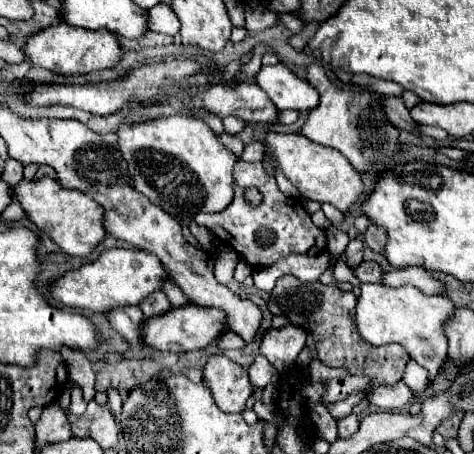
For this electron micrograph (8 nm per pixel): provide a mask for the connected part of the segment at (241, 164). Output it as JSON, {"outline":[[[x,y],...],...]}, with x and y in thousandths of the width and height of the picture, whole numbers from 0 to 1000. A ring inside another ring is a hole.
{"outline":[[[502,352],[494,370],[494,396],[498,396],[498,414],[485,454],[464,471],[414,471],[409,489],[435,498],[460,529],[485,537],[485,546],[494,546],[494,555],[502,555],[523,581],[561,590],[612,559],[650,559],[650,555],[667,555],[662,551],[667,542],[671,546],[688,542],[684,507],[658,493],[654,471],[641,463],[629,436],[599,432],[586,419],[582,396],[557,383],[553,361],[523,361],[515,352]],[[527,410],[544,414],[557,432],[553,454],[536,463],[515,445],[515,414]]]}

